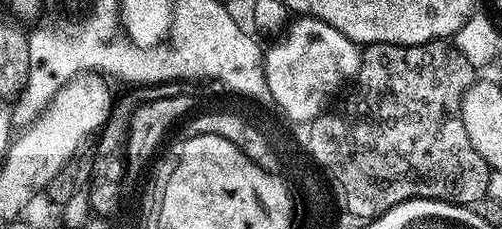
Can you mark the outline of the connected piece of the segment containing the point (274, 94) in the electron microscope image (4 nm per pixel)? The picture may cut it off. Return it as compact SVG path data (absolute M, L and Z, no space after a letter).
M298 16L279 33L278 39L264 50L262 68L264 76L268 80L268 92L270 102L278 105L288 117L294 122L309 124L318 118L327 109L330 97L341 88L342 85L349 83L358 77L358 69L362 63L362 50L359 43L348 40L344 32L336 32L332 24L324 24L324 20L319 18L308 18Z

